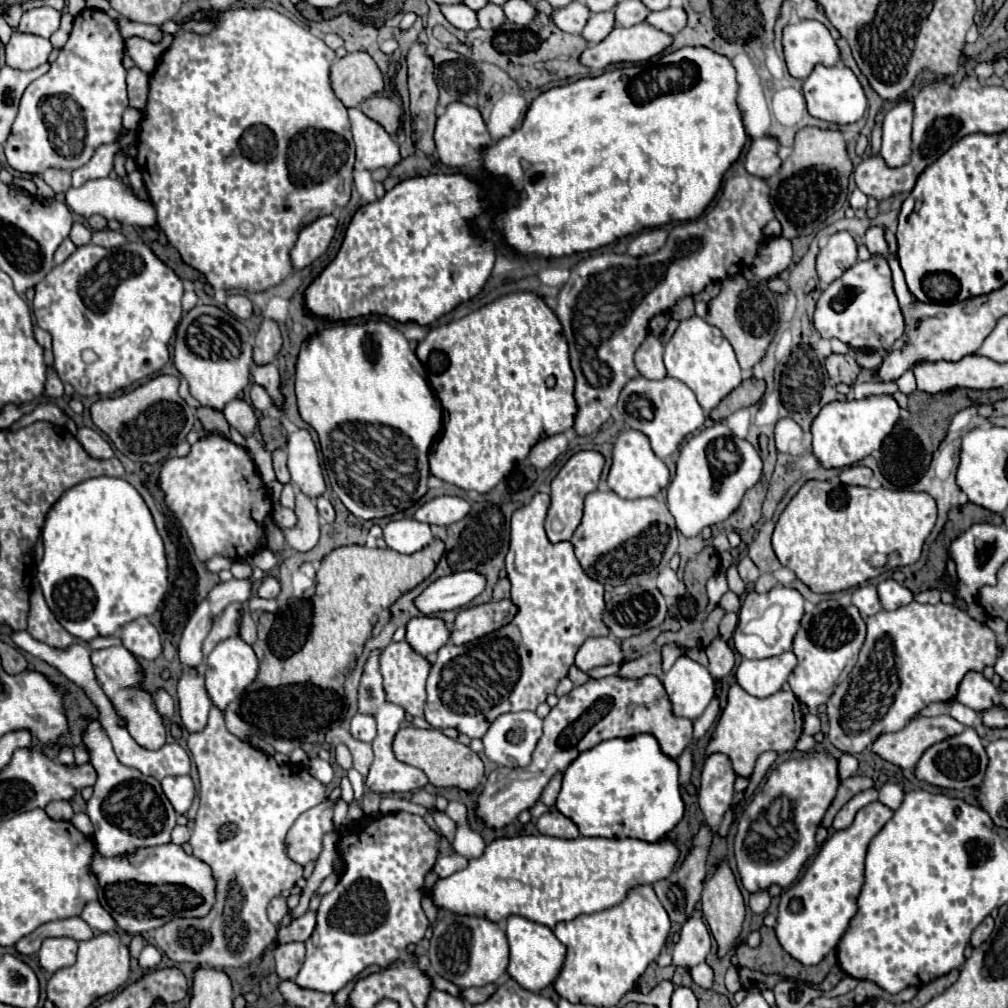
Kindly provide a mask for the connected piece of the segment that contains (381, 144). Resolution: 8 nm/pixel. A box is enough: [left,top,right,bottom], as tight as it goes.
[349,109,401,169]

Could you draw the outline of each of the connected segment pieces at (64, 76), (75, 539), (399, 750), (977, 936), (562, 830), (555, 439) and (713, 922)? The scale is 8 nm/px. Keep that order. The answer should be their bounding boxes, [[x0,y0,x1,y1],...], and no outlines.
[[5,9,129,175],[35,477,167,641],[393,727,483,791],[971,917,993,947],[537,811,579,839],[529,433,567,469],[703,861,745,955]]

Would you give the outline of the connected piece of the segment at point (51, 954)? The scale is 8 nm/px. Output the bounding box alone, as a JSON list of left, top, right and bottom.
[39,937,77,973]

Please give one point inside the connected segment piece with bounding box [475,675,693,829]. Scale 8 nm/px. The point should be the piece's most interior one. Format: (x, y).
(602, 709)

